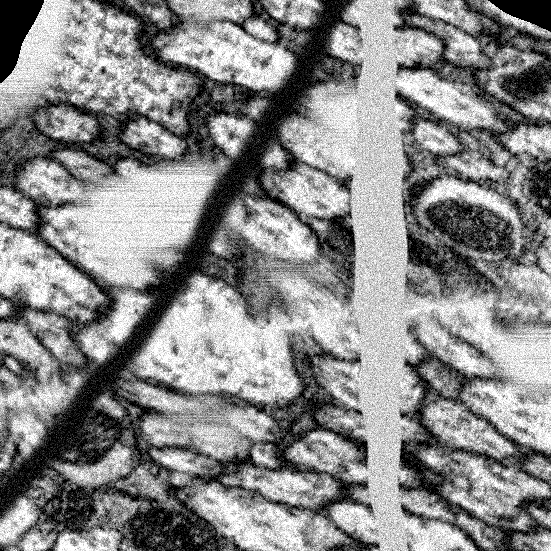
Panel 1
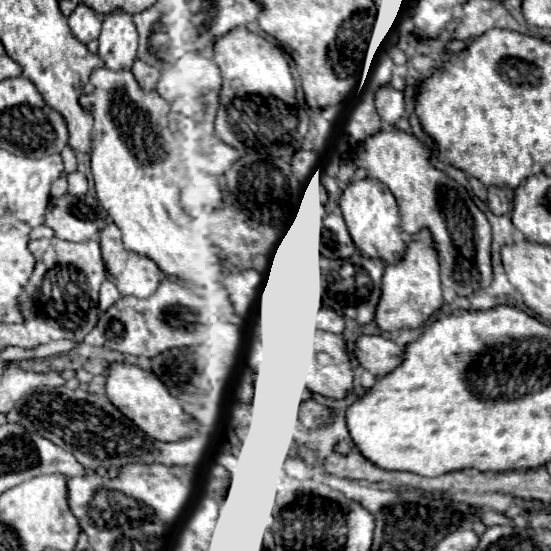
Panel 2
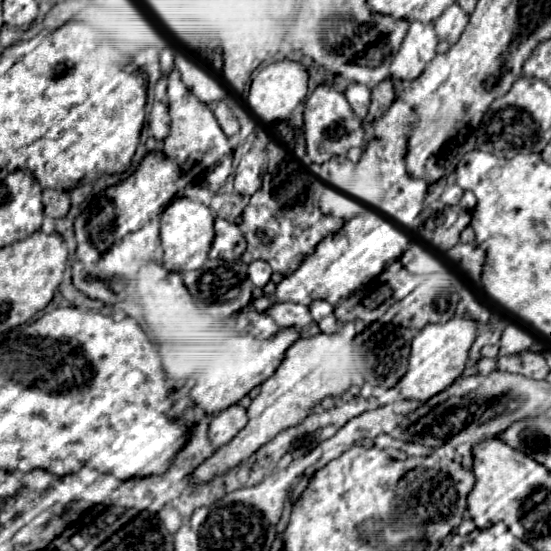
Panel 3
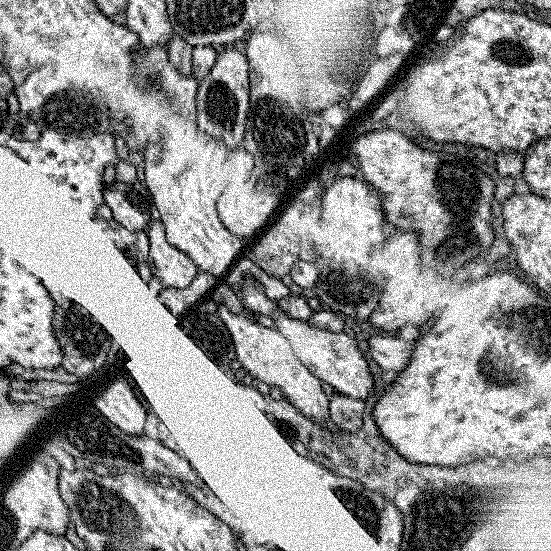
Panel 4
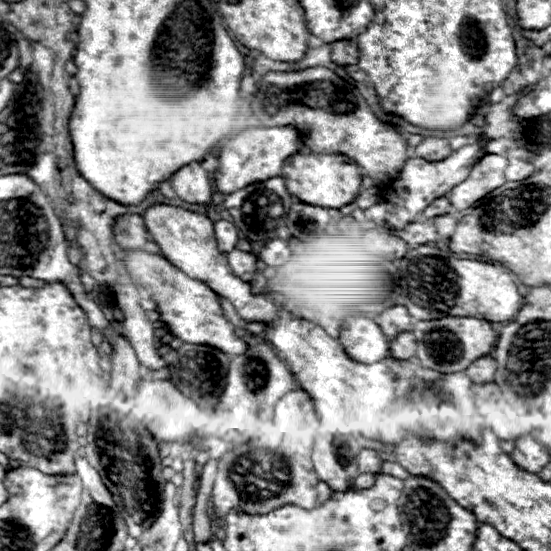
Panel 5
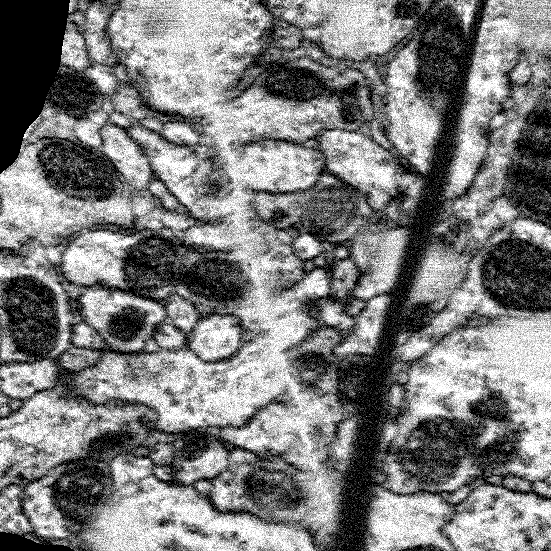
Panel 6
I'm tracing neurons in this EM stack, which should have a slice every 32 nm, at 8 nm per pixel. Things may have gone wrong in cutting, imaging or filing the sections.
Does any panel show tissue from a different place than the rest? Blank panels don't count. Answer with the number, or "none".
1

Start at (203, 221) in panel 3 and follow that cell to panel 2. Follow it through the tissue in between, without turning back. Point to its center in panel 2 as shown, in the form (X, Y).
(370, 210)

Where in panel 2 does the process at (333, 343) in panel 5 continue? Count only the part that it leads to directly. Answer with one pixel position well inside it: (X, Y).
(134, 168)

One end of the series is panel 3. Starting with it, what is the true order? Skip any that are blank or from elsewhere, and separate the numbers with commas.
3, 6, 4, 5, 2

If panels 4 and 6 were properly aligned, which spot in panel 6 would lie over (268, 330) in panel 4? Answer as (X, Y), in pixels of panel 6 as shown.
(360, 311)

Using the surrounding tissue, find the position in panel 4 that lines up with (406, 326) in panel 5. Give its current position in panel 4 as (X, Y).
(233, 154)

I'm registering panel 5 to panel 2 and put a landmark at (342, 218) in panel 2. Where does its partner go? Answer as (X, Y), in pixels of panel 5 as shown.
(326, 208)

